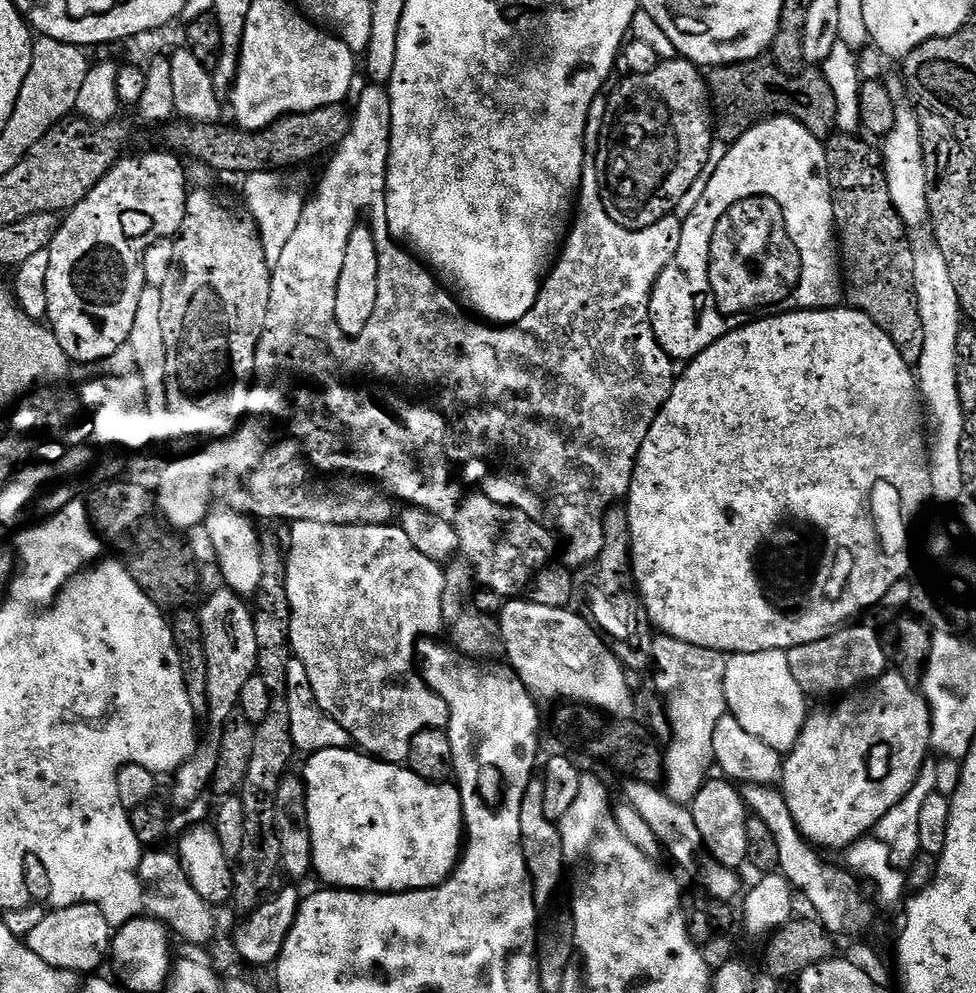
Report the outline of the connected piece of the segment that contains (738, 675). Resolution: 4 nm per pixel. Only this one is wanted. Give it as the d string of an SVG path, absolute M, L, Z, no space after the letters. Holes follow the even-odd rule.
M766 650L754 654L737 652L726 662L726 702L728 712L742 726L742 730L754 734L774 751L787 754L796 745L792 736L800 736L810 715L809 697L798 686L794 674L790 674L787 651ZM800 720L804 724L798 724Z

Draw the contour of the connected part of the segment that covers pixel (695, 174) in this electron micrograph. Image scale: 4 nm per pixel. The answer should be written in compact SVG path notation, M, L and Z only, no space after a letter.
M665 60L650 70L650 74L628 74L625 77L608 100L604 125L600 128L600 145L596 148L594 159L600 200L604 203L606 214L610 214L618 226L637 232L673 215L677 211L675 208L683 202L684 195L695 186L696 179L705 175L709 167L708 155L714 145L714 117L710 111L705 73L690 60Z

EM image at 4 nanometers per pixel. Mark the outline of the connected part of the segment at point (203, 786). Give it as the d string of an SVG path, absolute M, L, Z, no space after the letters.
M226 586L220 589L198 608L200 625L202 626L202 643L206 654L206 694L208 695L208 710L206 719L209 720L208 733L203 733L197 743L192 757L174 774L176 780L172 784L171 803L180 808L188 808L213 783L216 769L221 767L220 743L224 740L224 723L237 711L240 695L250 682L252 676L257 675L258 638L254 638L253 609L245 597L230 591Z

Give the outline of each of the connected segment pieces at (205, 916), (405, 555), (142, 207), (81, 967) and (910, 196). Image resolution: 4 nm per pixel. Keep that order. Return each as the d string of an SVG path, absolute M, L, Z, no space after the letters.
M148 850L140 858L140 882L144 886L144 907L149 917L155 918L164 925L165 928L176 932L188 944L208 944L212 940L212 935L216 932L216 920L212 917L213 905L206 901L194 890L190 882L188 872L180 865L179 855L175 851L160 852L164 850Z
M297 520L291 525L292 533L286 540L286 594L290 598L290 642L295 659L306 666L306 678L310 678L310 686L314 690L317 706L346 734L350 734L352 744L363 750L369 756L384 761L385 764L403 765L410 754L410 742L414 734L427 728L448 727L448 704L434 690L428 688L426 681L420 677L414 667L413 657L416 655L416 645L422 638L436 638L443 629L442 600L445 569L435 564L426 554L418 554L414 550L410 538L395 523L387 524L323 524L322 522L306 522Z
M163 151L144 152L141 156L128 154L117 160L116 165L92 187L88 197L63 217L56 237L48 247L50 270L44 272L48 299L46 320L68 359L77 365L92 366L128 344L134 330L134 317L138 315L138 298L142 298L142 290L146 287L146 250L154 241L175 237L180 231L190 187L180 165L181 157Z
M76 904L60 906L56 912L48 912L26 935L26 943L38 958L55 968L67 972L92 974L100 963L110 956L110 945L114 935L113 925L106 918L99 904Z
M904 106L897 107L894 130L883 137L884 160L882 156L882 167L884 177L888 179L890 198L894 202L897 214L905 225L920 224L929 219L928 215L928 166L924 162L926 151L926 140L920 137L920 120Z

